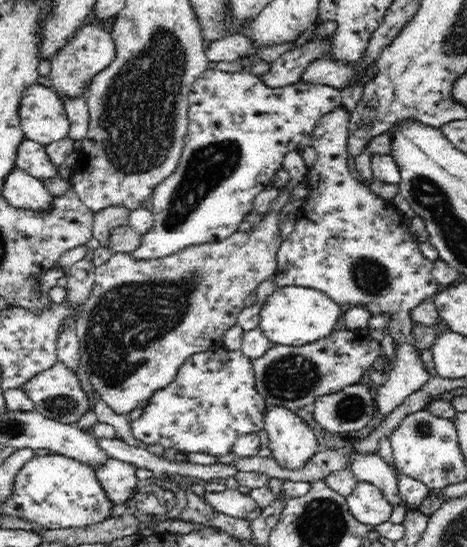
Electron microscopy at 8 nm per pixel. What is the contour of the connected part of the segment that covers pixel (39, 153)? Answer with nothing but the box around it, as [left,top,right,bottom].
[16,139,58,179]

